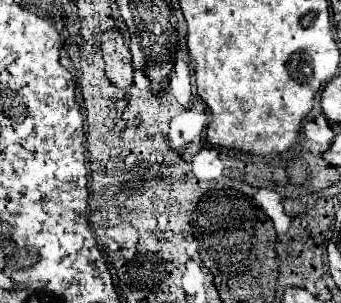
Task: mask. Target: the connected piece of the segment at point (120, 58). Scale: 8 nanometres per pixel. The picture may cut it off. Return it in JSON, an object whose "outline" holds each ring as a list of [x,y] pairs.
{"outline":[[[116,28],[104,34],[102,54],[106,62],[106,78],[126,78],[126,64],[132,64],[132,54]]]}

